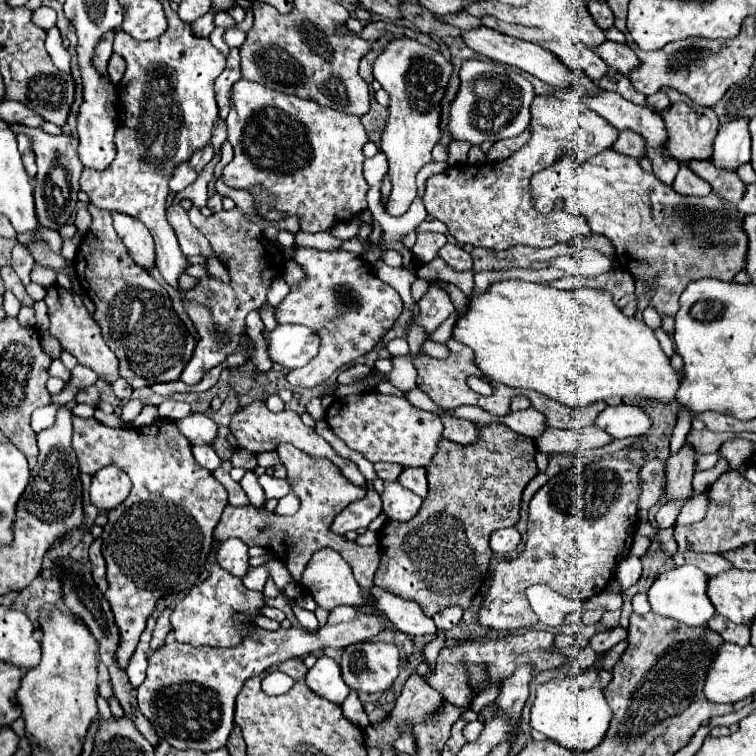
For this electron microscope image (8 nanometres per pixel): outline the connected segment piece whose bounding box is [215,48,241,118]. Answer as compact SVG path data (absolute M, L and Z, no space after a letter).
M231 48L227 56L227 66L215 80L215 94L217 94L217 106L219 106L219 116L227 118L229 108L231 108L231 88L233 84L241 78L241 68L239 68L239 48Z

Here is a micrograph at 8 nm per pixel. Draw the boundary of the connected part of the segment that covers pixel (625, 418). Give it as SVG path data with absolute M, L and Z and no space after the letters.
M619 404L619 406L607 406L597 416L595 426L605 430L611 438L623 440L623 438L645 434L651 428L651 420L641 408Z

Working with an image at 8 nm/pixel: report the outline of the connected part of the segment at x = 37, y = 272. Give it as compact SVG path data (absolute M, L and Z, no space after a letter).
M35 266L33 272L31 272L31 280L47 288L47 286L53 286L53 284L55 284L57 276L55 276L53 270L47 270L47 268L41 268L41 266Z

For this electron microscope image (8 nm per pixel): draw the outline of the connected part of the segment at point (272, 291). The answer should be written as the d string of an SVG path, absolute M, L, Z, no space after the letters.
M277 276L271 280L269 290L267 290L267 302L271 306L277 306L277 302L281 302L281 298L285 298L285 294L289 294L289 286L285 282L283 276Z

